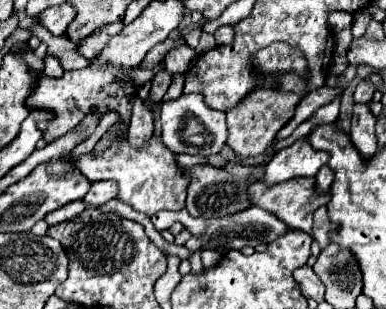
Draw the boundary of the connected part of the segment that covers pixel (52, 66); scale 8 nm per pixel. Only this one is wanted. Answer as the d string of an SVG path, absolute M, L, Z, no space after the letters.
M47 55L43 59L43 69L39 71L39 75L45 75L45 77L63 77L63 67L61 67L61 61L53 55Z

